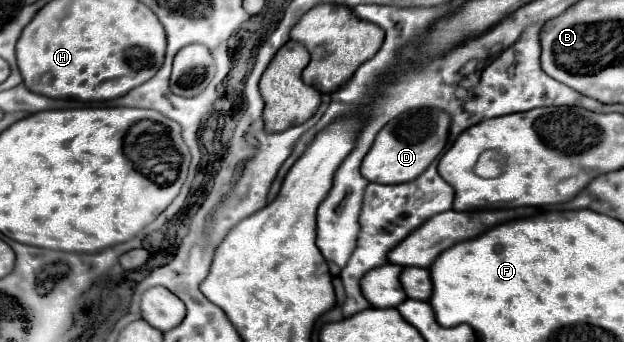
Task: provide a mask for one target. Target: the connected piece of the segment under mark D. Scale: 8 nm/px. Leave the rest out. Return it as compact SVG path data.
M422 108L402 114L388 122L376 136L370 152L364 156L360 172L368 182L378 184L402 184L418 178L444 150L450 128L450 116L442 110Z

